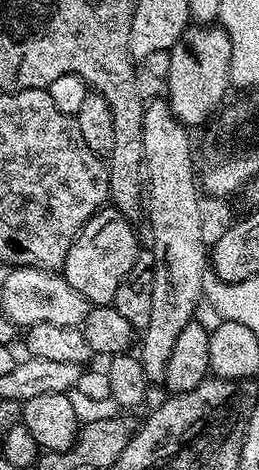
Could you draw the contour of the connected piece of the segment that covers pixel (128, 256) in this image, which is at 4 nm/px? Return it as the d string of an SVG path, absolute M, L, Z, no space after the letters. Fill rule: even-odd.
M105 207L89 219L74 239L62 266L62 276L93 306L110 305L122 279L126 279L134 259L142 251L133 222L122 211Z

